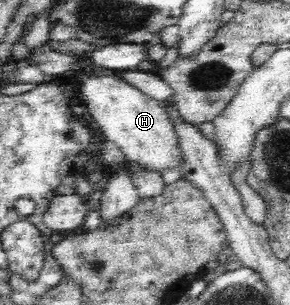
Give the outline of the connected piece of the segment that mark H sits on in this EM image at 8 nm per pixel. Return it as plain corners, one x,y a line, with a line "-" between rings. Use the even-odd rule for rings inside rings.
86,69
86,74
80,76
78,92
80,92
80,98
82,98
83,104
90,112
92,120
100,126
105,140
116,144
130,163
138,163
143,168
160,172
167,169
180,168
181,160
179,159
180,149
177,141
177,132
168,117
168,113
157,100
147,97
126,79
116,76
116,72
102,73
91,69

